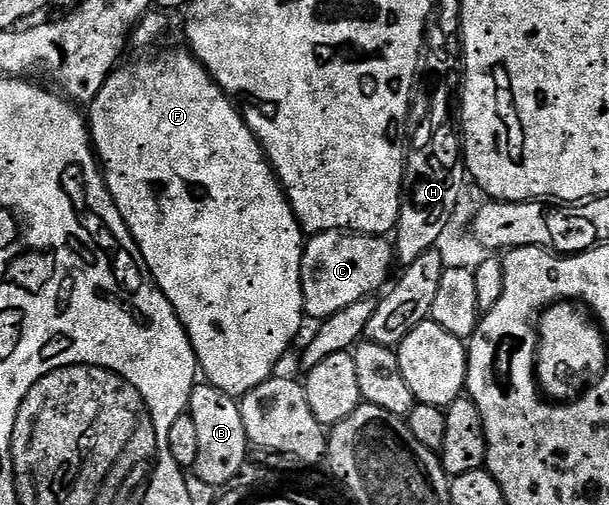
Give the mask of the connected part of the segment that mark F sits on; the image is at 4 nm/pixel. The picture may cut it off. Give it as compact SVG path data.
M189 49L166 50L155 58L146 58L143 62L134 62L131 66L122 64L108 76L104 88L88 106L88 125L92 145L104 167L106 187L110 189L116 208L120 208L120 216L124 216L124 224L128 224L128 232L136 240L140 252L144 256L144 264L148 264L150 275L164 292L168 304L176 312L180 324L186 330L188 340L194 349L201 377L211 386L220 388L220 392L228 392L236 399L252 392L269 378L275 377L278 361L290 350L294 337L302 330L304 319L304 296L302 295L302 251L304 249L304 231L298 223L294 209L274 174L274 170L266 160L258 137L250 131L243 111L238 110L229 94L216 85L214 77L198 63Z

